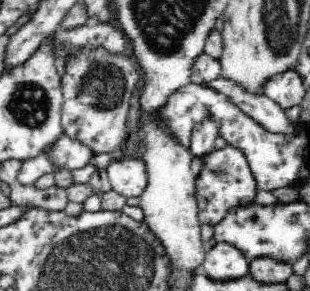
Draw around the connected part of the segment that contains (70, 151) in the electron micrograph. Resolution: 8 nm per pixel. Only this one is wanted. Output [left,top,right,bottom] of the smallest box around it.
[49,137,96,170]

